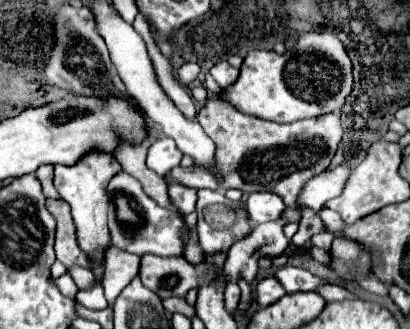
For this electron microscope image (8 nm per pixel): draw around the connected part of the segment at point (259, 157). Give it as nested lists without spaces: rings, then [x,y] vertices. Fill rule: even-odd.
[[[220,97],[208,99],[198,113],[198,123],[216,143],[216,165],[224,177],[220,183],[222,189],[240,189],[242,193],[270,191],[280,195],[286,207],[296,203],[298,193],[312,175],[322,173],[330,165],[344,135],[338,113],[280,125],[244,115]]]

